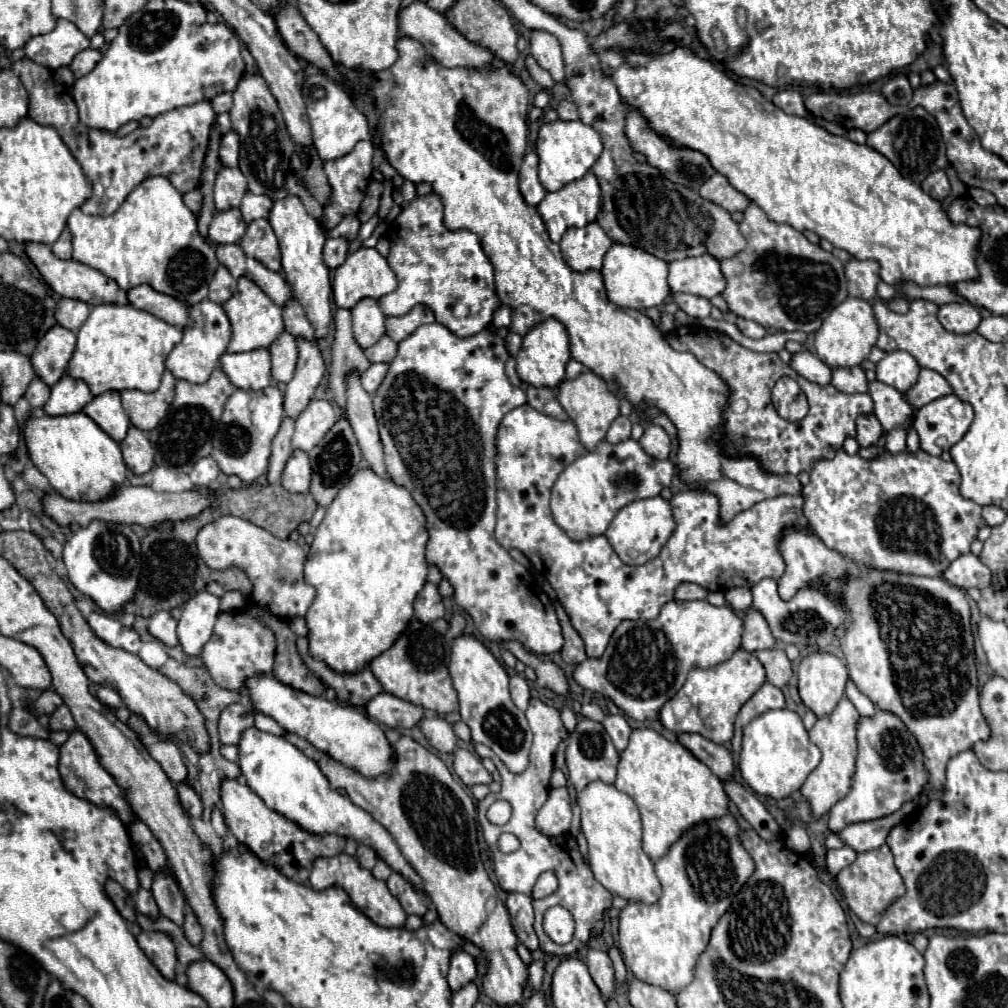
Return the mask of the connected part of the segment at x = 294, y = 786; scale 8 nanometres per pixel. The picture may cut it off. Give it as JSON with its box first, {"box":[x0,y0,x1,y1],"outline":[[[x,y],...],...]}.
{"box":[238,727,422,889],"outline":[[[250,727],[242,733],[238,743],[238,757],[240,757],[240,771],[246,779],[246,785],[274,811],[286,815],[286,819],[294,819],[306,831],[314,831],[316,835],[324,835],[326,831],[338,831],[338,835],[354,837],[360,843],[370,845],[380,859],[384,859],[394,871],[406,875],[414,887],[422,889],[422,879],[410,867],[410,863],[398,851],[398,845],[390,837],[390,833],[366,815],[360,807],[356,807],[348,797],[340,795],[336,789],[330,787],[328,779],[322,775],[320,767],[298,751],[290,741],[284,737],[276,737],[272,733],[262,733],[256,727]]]}

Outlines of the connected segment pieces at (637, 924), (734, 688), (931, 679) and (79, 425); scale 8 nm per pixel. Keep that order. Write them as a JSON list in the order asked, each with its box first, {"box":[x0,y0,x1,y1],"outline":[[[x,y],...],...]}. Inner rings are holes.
[{"box":[618,813,754,993],"outline":[[[726,813],[724,817],[708,819],[704,823],[690,827],[668,849],[668,853],[654,863],[654,867],[656,867],[656,875],[660,875],[662,895],[652,905],[628,901],[628,905],[620,911],[618,917],[620,919],[618,949],[624,957],[626,967],[638,979],[646,983],[654,983],[658,987],[666,987],[670,993],[678,993],[682,987],[686,987],[686,983],[690,983],[690,979],[694,979],[694,963],[698,961],[698,955],[706,949],[712,927],[730,907],[732,903],[730,893],[738,893],[738,889],[754,873],[754,861],[748,855],[748,851],[742,847],[740,827],[736,817],[732,813]]]},{"box":[660,649,766,743],"outline":[[[738,649],[728,661],[718,663],[708,669],[692,669],[688,673],[688,679],[684,687],[676,693],[674,699],[670,699],[660,713],[662,725],[680,735],[680,733],[698,733],[714,743],[728,743],[734,735],[734,719],[740,711],[740,707],[760,689],[760,685],[766,681],[762,663],[748,651]],[[672,707],[686,707],[684,713],[676,713]]]},{"box":[778,527,990,805],"outline":[[[802,527],[784,529],[778,541],[778,551],[786,563],[784,575],[778,579],[778,595],[788,601],[796,595],[796,591],[808,585],[816,585],[824,589],[840,609],[846,611],[840,643],[850,679],[866,697],[870,697],[878,711],[890,711],[900,717],[908,731],[920,743],[928,781],[922,787],[916,805],[926,805],[928,801],[942,797],[946,781],[946,763],[954,755],[972,749],[974,743],[990,739],[990,725],[986,723],[986,717],[980,709],[970,605],[966,601],[964,591],[948,583],[944,577],[918,577],[858,565],[842,553],[828,549],[814,533]]]},{"box":[24,411,126,499],"outline":[[[82,411],[60,417],[30,417],[24,427],[24,441],[32,463],[48,477],[52,489],[66,499],[98,499],[98,495],[110,495],[110,491],[126,481],[120,445]]]}]

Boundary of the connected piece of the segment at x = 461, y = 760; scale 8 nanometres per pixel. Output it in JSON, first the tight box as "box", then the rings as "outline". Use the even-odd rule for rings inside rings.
{"box":[454,749,492,787],"outline":[[[456,749],[454,751],[454,773],[468,787],[478,785],[478,783],[484,783],[484,785],[492,783],[492,775],[484,769],[480,757],[476,753],[466,751],[466,749]]]}

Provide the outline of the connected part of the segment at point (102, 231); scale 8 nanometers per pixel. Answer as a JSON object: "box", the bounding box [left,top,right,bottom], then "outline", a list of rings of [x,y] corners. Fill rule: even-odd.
{"box":[68,177,220,305],"outline":[[[150,177],[142,181],[120,205],[120,209],[108,217],[84,215],[80,209],[74,209],[68,217],[68,229],[72,233],[74,253],[72,257],[84,265],[90,265],[114,279],[120,289],[128,291],[136,285],[150,285],[154,291],[176,297],[186,305],[196,305],[208,297],[208,285],[220,265],[210,265],[214,259],[214,249],[198,233],[194,213],[184,205],[182,195],[172,187],[166,177]]]}

